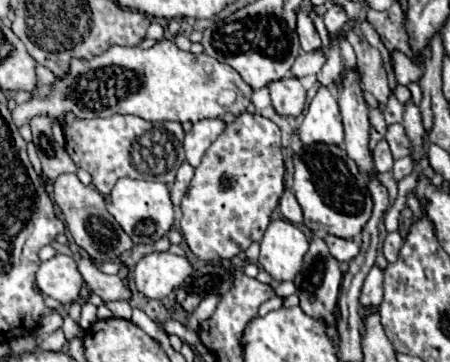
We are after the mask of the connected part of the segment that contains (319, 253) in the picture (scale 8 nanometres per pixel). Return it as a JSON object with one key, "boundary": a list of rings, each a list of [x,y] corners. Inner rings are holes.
{"boundary":[[[312,236],[310,242],[310,250],[304,256],[304,266],[298,272],[298,276],[294,278],[296,284],[296,294],[300,296],[300,308],[304,310],[304,314],[316,318],[318,322],[322,322],[326,326],[326,334],[340,344],[338,338],[338,322],[340,322],[340,310],[338,310],[338,294],[340,294],[340,282],[342,282],[342,272],[338,268],[338,262],[330,256],[328,246],[324,244],[322,238]]]}

